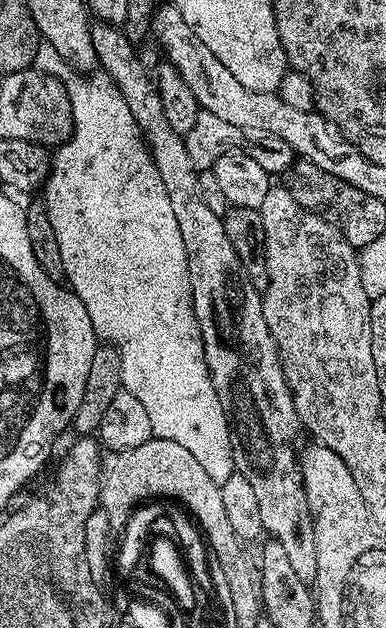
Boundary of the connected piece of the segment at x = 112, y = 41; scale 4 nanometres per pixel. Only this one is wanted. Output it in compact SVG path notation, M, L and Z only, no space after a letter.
M97 23L93 25L91 37L95 43L95 53L104 72L108 73L112 81L119 87L119 91L123 95L123 99L127 99L127 107L131 107L131 115L135 119L141 135L145 139L149 152L153 155L155 167L159 167L159 179L163 179L163 188L167 190L167 195L171 198L171 208L175 219L179 223L179 231L183 234L183 243L187 251L187 263L189 264L189 278L191 279L191 287L193 288L193 314L197 320L197 326L201 329L201 342L203 343L203 351L205 352L205 362L209 368L211 375L211 383L215 387L215 391L219 395L219 399L223 403L226 413L229 414L229 428L233 435L233 468L236 472L242 473L247 479L247 483L251 483L251 488L255 490L255 496L259 498L259 515L263 519L263 527L265 533L271 535L272 540L283 543L283 548L290 559L292 567L299 575L299 579L303 579L307 583L313 583L317 580L317 568L315 567L315 531L313 530L313 520L311 519L311 511L307 507L307 491L303 487L303 479L301 478L301 466L299 464L299 453L293 444L297 441L297 432L302 432L303 426L301 420L297 418L295 411L295 403L293 396L289 390L289 384L285 378L285 372L281 366L281 356L277 350L275 339L271 335L271 331L267 327L267 319L263 319L263 303L261 302L262 290L258 289L255 282L247 275L247 271L243 267L243 263L239 259L239 255L235 251L235 247L231 243L231 239L225 230L225 223L222 217L215 215L215 211L211 211L211 207L207 207L207 203L203 203L203 195L199 187L199 170L195 167L195 163L191 163L191 158L187 156L187 147L185 146L185 138L172 130L170 123L163 111L160 93L157 90L156 80L151 73L145 70L143 62L137 58L138 46L134 42L129 41L125 32L122 32L118 26Z

